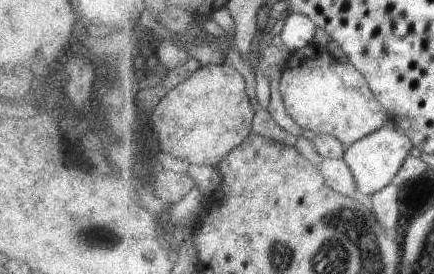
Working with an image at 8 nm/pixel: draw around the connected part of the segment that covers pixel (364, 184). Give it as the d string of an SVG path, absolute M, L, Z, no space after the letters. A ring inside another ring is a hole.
M390 119L378 131L359 139L347 148L344 159L352 168L361 198L369 199L370 195L383 190L388 183L392 183L392 179L396 177L406 158L409 157L412 145L410 136L393 119Z

